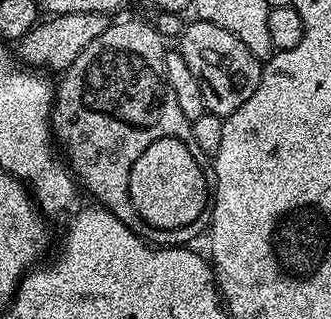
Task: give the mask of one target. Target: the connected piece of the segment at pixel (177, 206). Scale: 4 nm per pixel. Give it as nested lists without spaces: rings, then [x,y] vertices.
[[[155,140],[155,144],[135,160],[131,172],[131,204],[135,204],[139,216],[152,225],[163,224],[165,229],[178,231],[194,223],[212,221],[214,201],[214,187],[179,140]]]

